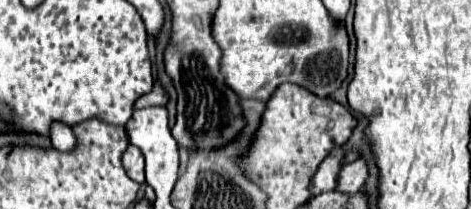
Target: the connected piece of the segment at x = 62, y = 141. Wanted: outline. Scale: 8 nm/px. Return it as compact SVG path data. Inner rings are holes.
M52 121L52 125L50 125L50 139L52 139L52 145L56 147L56 149L70 149L72 145L74 145L74 135L72 135L72 129L66 125L66 123L62 123L62 121Z

